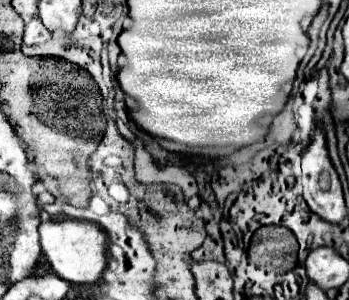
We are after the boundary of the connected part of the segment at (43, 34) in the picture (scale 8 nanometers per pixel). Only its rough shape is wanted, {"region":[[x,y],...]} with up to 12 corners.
{"region":[[38,16],[26,20],[24,42],[40,44],[52,38]]}

